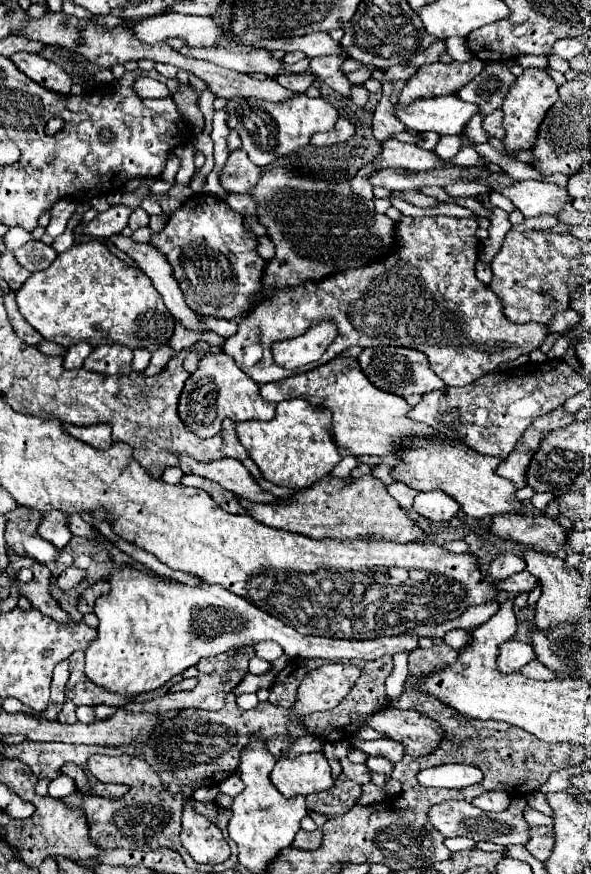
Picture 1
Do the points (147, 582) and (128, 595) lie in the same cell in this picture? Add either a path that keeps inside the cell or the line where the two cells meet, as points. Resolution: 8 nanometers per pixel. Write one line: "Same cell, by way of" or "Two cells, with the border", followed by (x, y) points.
Same cell, by way of (137, 590)

